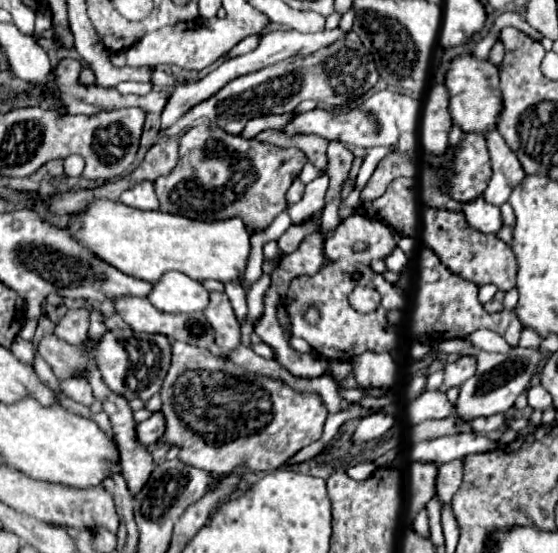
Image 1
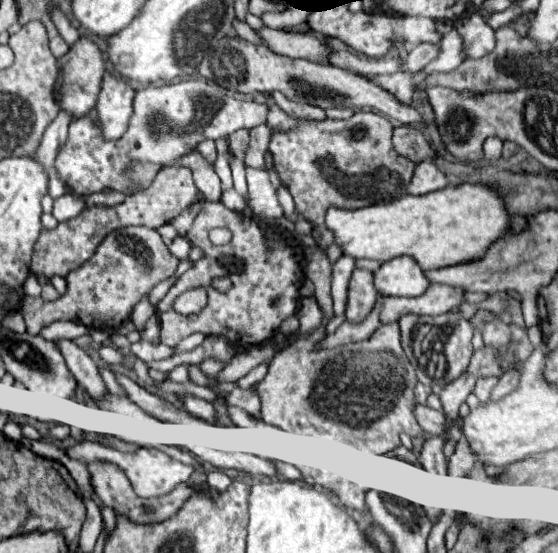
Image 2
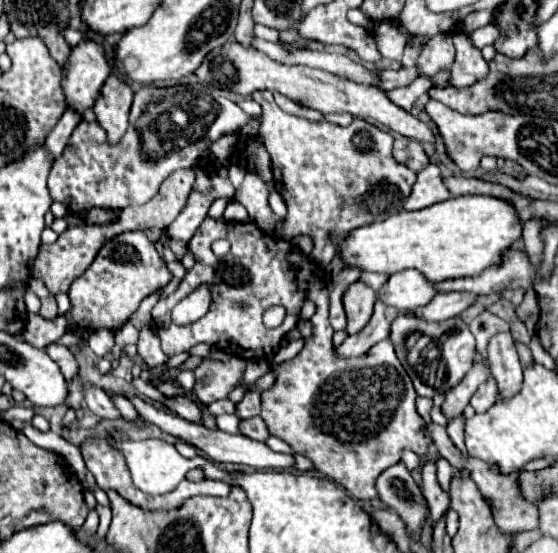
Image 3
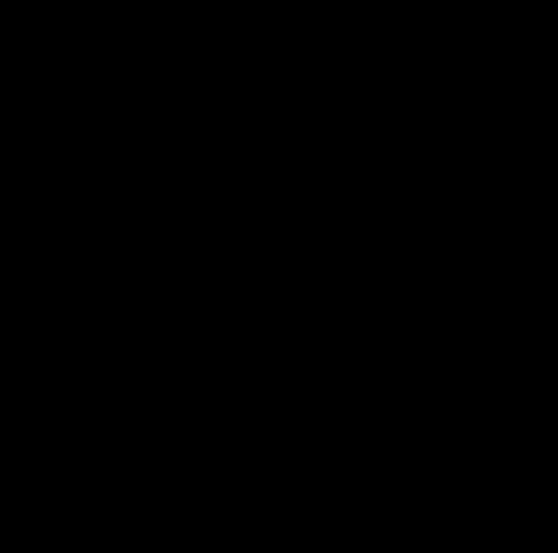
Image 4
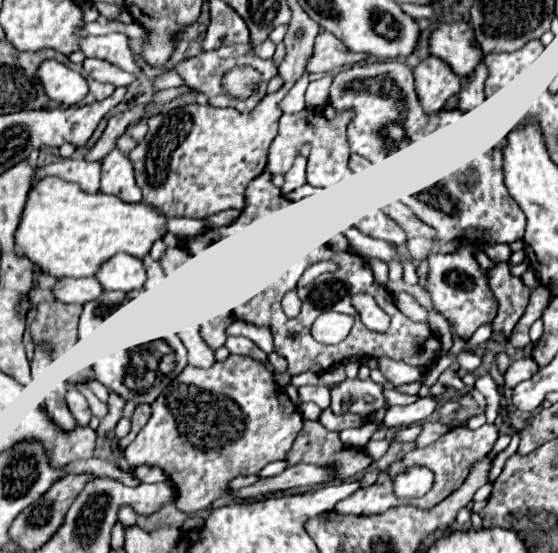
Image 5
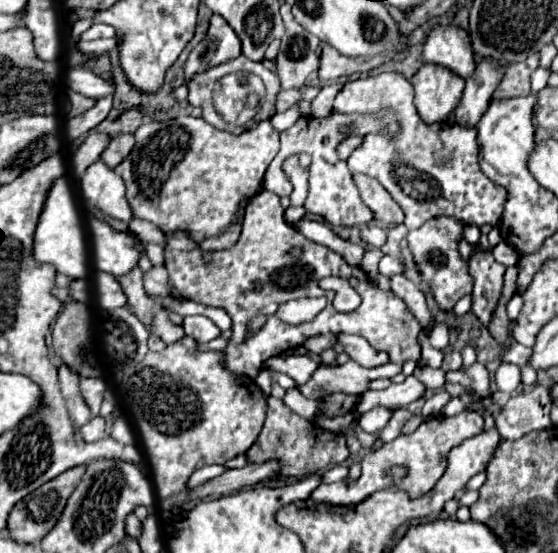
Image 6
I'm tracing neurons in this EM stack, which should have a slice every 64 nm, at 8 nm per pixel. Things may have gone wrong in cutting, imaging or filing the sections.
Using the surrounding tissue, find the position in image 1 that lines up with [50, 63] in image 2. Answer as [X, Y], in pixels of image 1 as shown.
[500, 70]

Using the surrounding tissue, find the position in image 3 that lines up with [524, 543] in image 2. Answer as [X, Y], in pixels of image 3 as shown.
[527, 527]

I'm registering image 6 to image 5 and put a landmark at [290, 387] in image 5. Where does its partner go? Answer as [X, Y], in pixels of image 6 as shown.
[255, 371]

